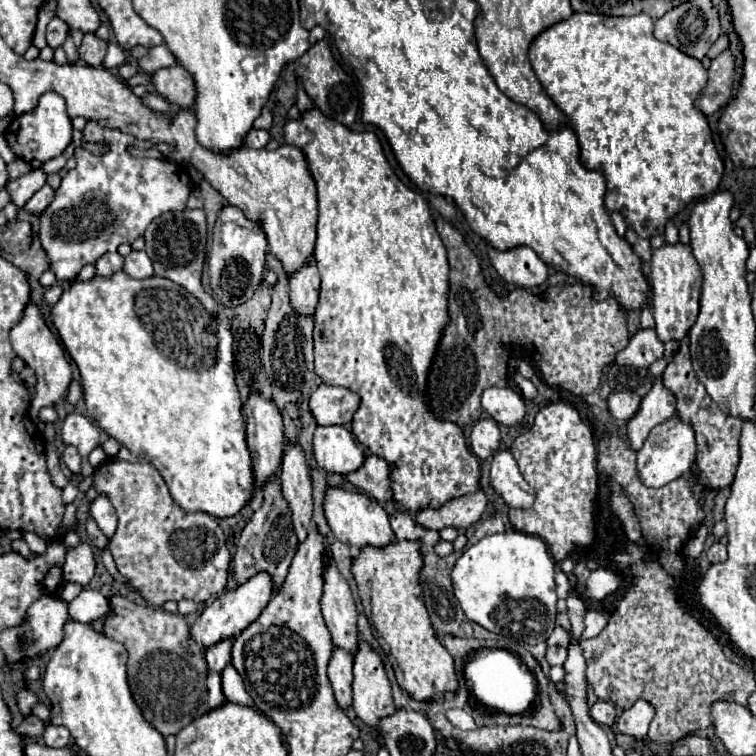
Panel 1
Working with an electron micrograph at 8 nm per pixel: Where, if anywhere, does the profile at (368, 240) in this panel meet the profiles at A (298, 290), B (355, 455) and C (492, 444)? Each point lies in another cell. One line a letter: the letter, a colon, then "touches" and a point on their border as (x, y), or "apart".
A: touches (319, 287)
B: touches (358, 441)
C: touches (471, 451)

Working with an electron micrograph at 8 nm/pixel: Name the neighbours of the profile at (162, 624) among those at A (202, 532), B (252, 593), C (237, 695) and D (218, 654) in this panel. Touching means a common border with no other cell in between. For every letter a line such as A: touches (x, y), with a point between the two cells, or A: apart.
A: touches (150, 605)
B: touches (193, 641)
C: touches (221, 688)
D: touches (208, 666)

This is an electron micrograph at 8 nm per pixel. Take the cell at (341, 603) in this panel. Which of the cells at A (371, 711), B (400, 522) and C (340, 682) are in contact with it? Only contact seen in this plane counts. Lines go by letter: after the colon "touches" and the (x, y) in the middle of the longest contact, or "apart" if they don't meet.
A: touches (357, 648)
B: apart
C: touches (345, 650)

